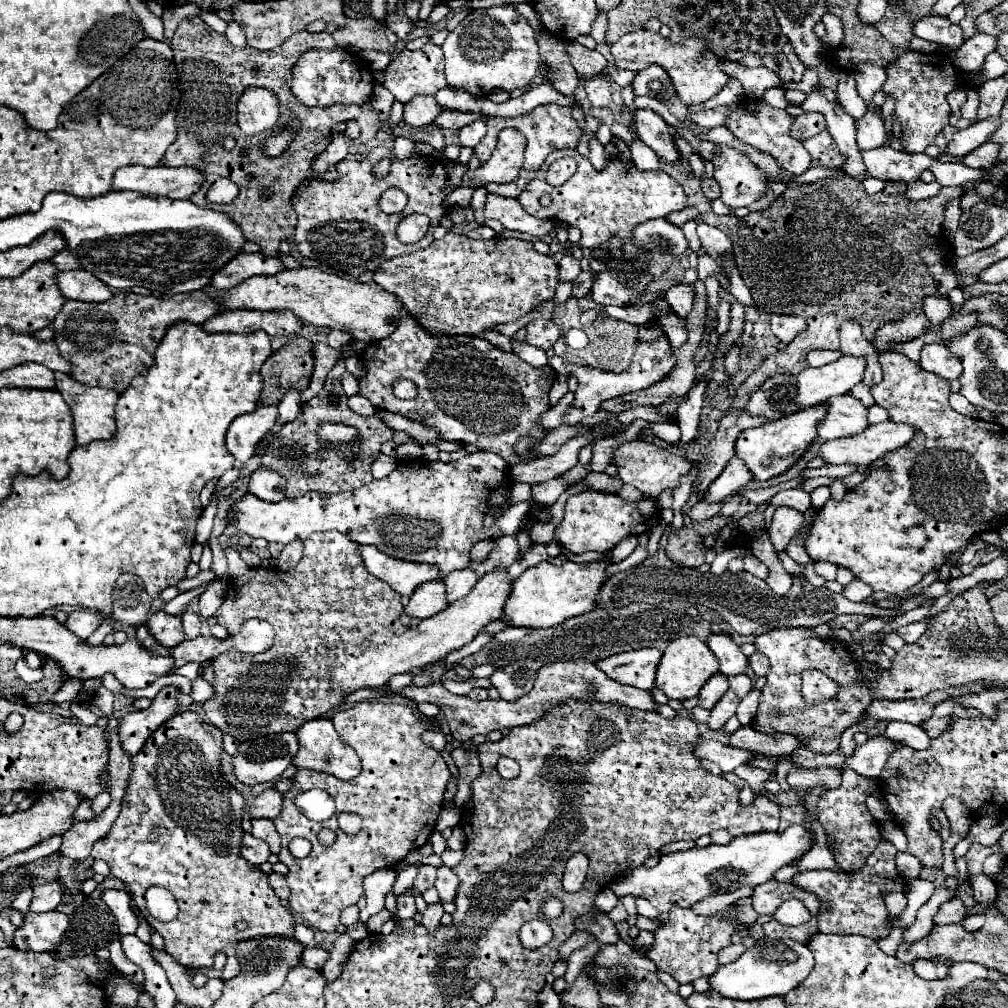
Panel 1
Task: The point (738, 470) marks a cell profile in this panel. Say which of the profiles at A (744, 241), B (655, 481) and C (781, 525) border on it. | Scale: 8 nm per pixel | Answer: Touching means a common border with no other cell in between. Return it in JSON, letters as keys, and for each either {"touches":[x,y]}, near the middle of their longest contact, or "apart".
{"A":{"touches":[718,476]},"B":"apart","C":"apart"}

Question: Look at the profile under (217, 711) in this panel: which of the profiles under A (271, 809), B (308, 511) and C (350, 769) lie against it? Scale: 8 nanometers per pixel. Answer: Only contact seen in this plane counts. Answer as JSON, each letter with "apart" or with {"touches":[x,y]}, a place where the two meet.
{"A":"apart","B":{"touches":[338,531]},"C":{"touches":[308,720]}}

